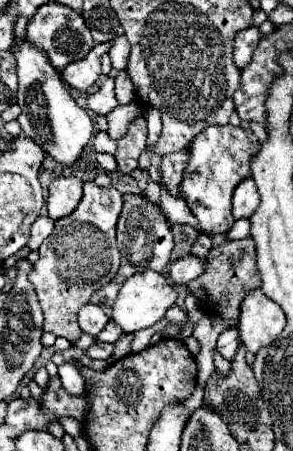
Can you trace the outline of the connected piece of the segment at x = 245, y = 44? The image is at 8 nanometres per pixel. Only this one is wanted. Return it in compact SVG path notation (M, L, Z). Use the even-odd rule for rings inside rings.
M257 27L239 31L239 35L233 41L233 61L239 69L243 69L249 63L257 45L259 45L259 29Z

